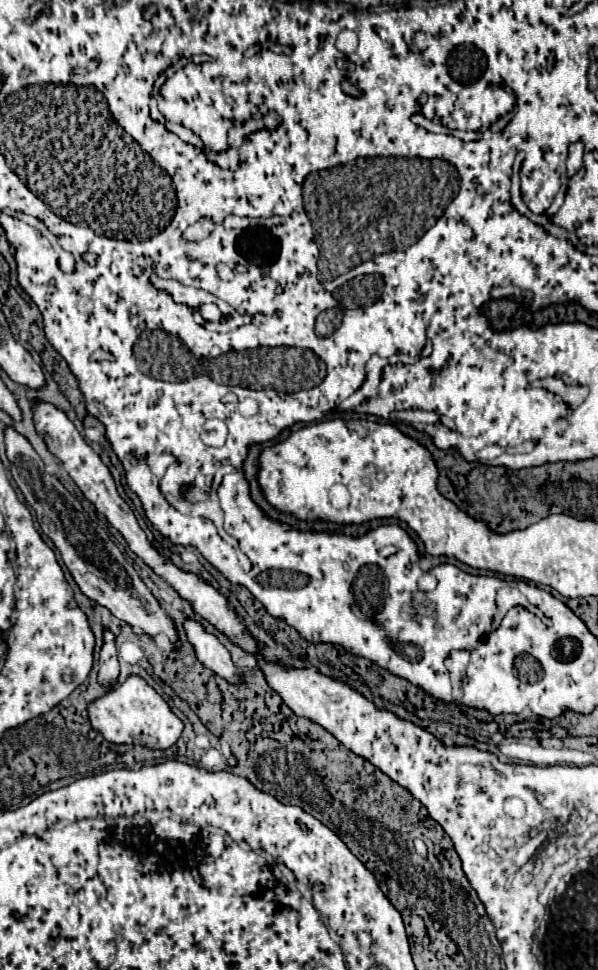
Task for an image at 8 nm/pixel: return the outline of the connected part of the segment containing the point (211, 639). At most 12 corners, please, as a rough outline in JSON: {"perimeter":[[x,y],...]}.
{"perimeter":[[186,621],[188,641],[204,667],[232,685],[244,681],[226,647],[198,621]]}

